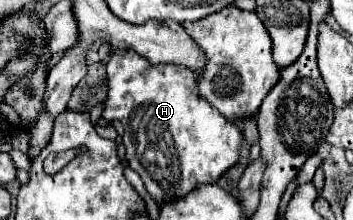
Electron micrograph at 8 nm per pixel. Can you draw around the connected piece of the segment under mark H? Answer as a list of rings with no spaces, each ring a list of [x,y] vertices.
[[[116,50],[106,64],[108,76],[108,100],[102,118],[120,120],[124,126],[122,144],[126,148],[128,166],[140,174],[148,194],[162,200],[174,200],[190,192],[196,184],[214,184],[222,172],[238,162],[238,148],[242,144],[242,132],[236,124],[230,124],[208,100],[198,96],[198,80],[192,70],[174,64],[150,64],[136,52]]]

